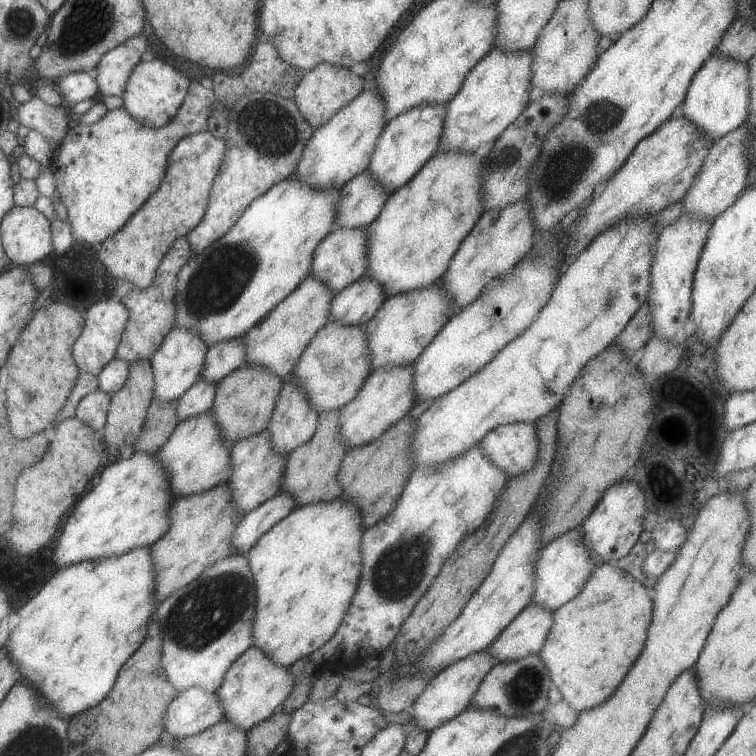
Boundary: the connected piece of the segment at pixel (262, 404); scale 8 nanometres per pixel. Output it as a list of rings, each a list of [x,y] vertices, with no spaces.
[[[248,364],[231,372],[217,384],[215,403],[211,411],[229,444],[254,436],[268,428],[282,387],[282,377],[265,366]]]

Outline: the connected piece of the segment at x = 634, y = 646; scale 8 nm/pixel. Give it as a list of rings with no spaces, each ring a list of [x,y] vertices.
[[[605,562],[593,570],[580,594],[555,610],[554,624],[538,655],[550,671],[554,688],[558,688],[563,699],[578,713],[600,706],[622,684],[643,651],[648,629],[652,624],[653,612],[651,591],[629,572],[618,567],[614,568]]]

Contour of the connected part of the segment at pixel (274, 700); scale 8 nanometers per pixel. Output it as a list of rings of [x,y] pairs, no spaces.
[[[252,645],[230,665],[216,694],[225,712],[224,719],[230,719],[247,732],[282,708],[294,685],[294,675],[290,667],[278,664],[264,649]]]

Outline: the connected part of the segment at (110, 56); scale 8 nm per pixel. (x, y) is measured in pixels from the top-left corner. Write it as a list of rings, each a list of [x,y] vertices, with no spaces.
[[[142,35],[129,38],[125,43],[107,52],[98,63],[93,75],[104,96],[122,96],[134,67],[141,61],[148,42]]]

